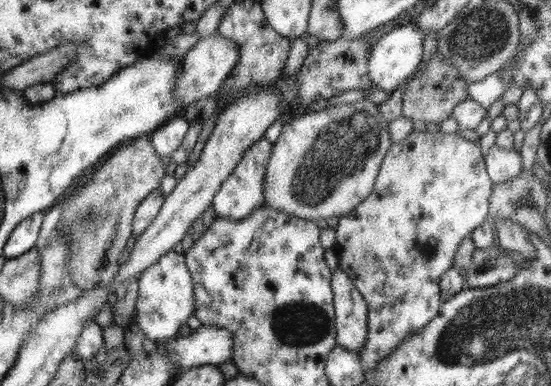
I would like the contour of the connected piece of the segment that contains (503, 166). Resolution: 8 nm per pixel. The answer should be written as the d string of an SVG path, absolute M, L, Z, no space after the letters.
M495 144L484 158L487 173L494 185L516 178L524 171L522 157L514 149L498 149Z

